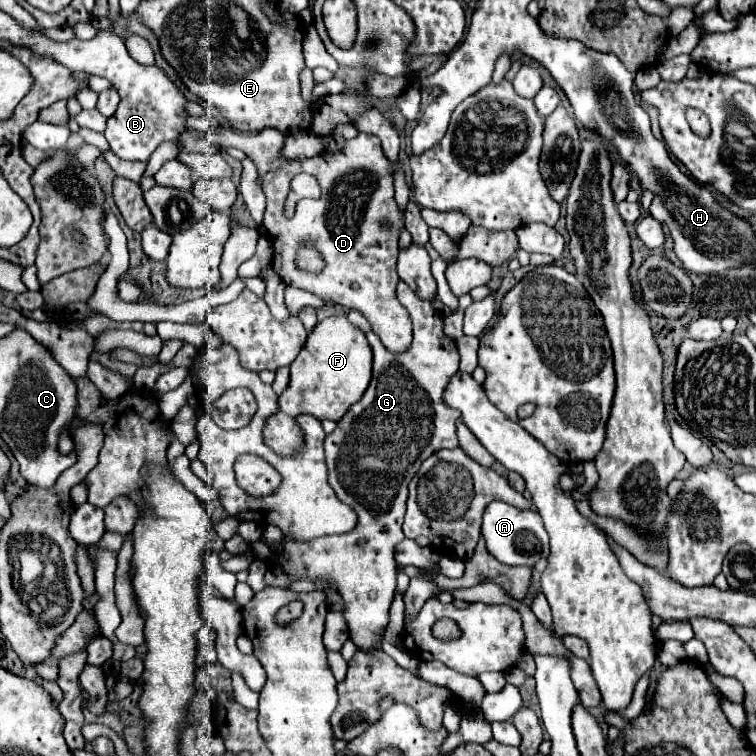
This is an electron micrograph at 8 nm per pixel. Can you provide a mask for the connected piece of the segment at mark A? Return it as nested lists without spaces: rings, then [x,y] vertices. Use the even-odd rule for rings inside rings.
[[[493,501],[483,513],[481,533],[487,543],[487,551],[501,563],[533,567],[539,559],[549,557],[549,535],[545,531],[541,515],[533,511],[521,511],[509,503]]]

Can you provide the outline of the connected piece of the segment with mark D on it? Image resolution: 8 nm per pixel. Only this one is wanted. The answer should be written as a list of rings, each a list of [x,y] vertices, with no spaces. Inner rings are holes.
[[[223,129],[221,135],[205,133],[205,137],[211,139],[213,143],[219,143],[221,147],[237,147],[255,161],[255,165],[259,169],[259,183],[267,197],[263,223],[271,235],[271,245],[275,249],[273,265],[275,265],[275,271],[281,275],[281,279],[289,287],[305,289],[305,291],[321,297],[323,301],[331,301],[331,303],[343,305],[347,309],[357,309],[371,323],[373,333],[381,339],[381,343],[387,347],[387,351],[391,351],[391,353],[407,351],[407,347],[411,347],[411,319],[395,295],[395,287],[399,283],[396,271],[399,255],[397,242],[400,230],[405,227],[405,211],[401,211],[397,207],[395,187],[393,187],[393,177],[395,177],[399,163],[393,163],[385,157],[379,137],[375,137],[371,133],[359,133],[357,137],[347,139],[343,149],[321,151],[319,155],[315,155],[311,159],[303,159],[303,161],[291,161],[291,159],[279,157],[279,149],[283,145],[285,135],[279,135],[279,131],[271,131],[271,129],[261,131],[259,135],[243,135],[235,129]],[[299,173],[311,173],[317,179],[317,183],[321,187],[321,197],[319,199],[301,199],[295,207],[295,215],[291,219],[287,219],[283,211],[285,211],[285,201],[287,201],[287,193],[289,193],[289,183]],[[383,221],[387,221],[389,227],[383,227]],[[303,243],[311,243],[313,249],[321,253],[321,257],[325,261],[323,271],[311,273],[311,271],[299,269],[295,259],[297,259],[297,253]]]

